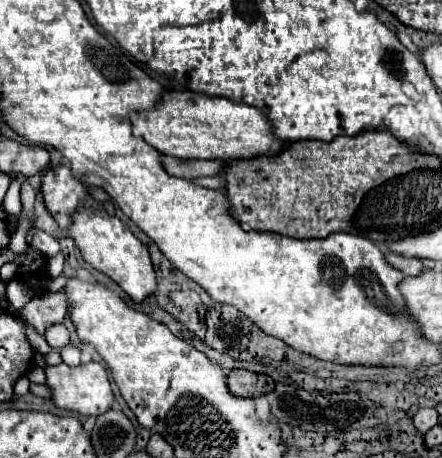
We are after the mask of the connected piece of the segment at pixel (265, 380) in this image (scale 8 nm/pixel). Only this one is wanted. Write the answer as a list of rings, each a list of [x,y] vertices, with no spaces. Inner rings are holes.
[[[231,370],[227,376],[227,384],[229,392],[241,398],[259,398],[275,388],[275,382],[269,376],[249,370]]]

